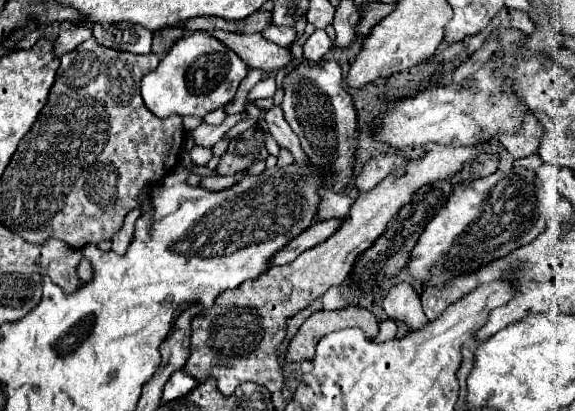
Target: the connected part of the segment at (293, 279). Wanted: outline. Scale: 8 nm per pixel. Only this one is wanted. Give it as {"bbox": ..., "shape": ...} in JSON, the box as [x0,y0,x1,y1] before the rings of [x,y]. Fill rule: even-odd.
{"bbox":[185,141,501,395],"shape":[[[497,141],[473,149],[433,145],[433,149],[423,159],[409,161],[407,173],[403,173],[401,177],[387,177],[375,189],[359,193],[349,215],[341,221],[337,233],[333,233],[327,241],[315,245],[309,251],[303,251],[295,261],[287,265],[267,269],[257,281],[247,281],[237,289],[221,293],[215,305],[193,321],[191,355],[187,359],[185,371],[199,383],[209,377],[217,379],[217,387],[223,395],[231,395],[235,387],[245,381],[259,383],[269,393],[281,391],[283,375],[277,359],[277,347],[285,339],[289,317],[309,307],[331,287],[341,285],[347,279],[355,259],[375,243],[375,239],[385,231],[387,223],[399,213],[405,203],[411,201],[413,193],[419,187],[437,179],[453,177],[461,171],[465,161],[471,161],[481,153],[497,153],[497,149],[501,149]]]}

